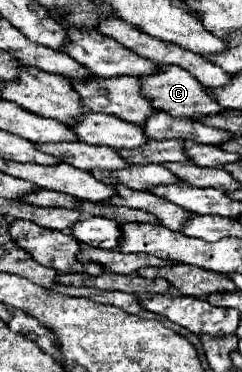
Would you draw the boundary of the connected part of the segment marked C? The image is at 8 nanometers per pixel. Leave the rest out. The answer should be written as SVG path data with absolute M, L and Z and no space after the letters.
M159 66L159 74L143 76L143 90L159 110L171 116L195 118L221 112L215 96L181 68Z

